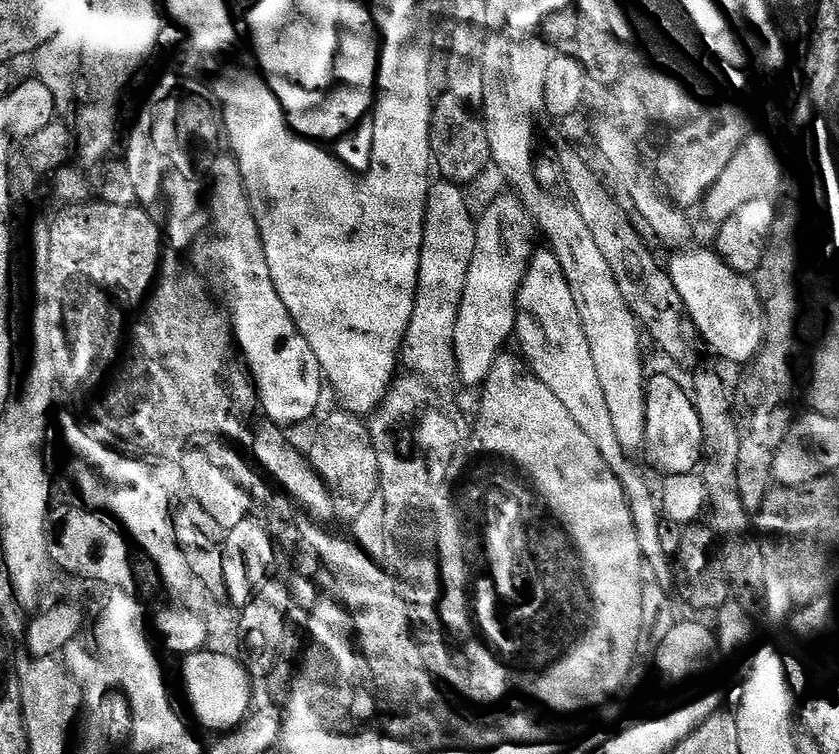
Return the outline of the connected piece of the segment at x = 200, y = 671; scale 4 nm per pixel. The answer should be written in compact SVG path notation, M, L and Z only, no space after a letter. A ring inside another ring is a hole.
M203 650L185 655L182 662L184 662L184 696L192 707L191 719L197 725L200 723L202 727L216 732L212 734L223 734L231 728L238 727L248 717L254 704L252 701L254 680L237 657Z

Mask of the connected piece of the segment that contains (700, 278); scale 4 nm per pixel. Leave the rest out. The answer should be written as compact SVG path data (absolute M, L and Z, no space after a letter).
M711 247L683 248L676 250L681 252L674 253L666 267L682 298L684 311L718 355L733 360L737 366L747 364L764 343L764 304L755 283L745 273L735 272Z

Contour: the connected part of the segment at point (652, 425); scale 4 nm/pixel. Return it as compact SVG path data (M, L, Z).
M664 372L649 375L646 383L646 444L652 447L657 466L664 474L695 469L702 460L702 422L698 422L698 410L689 389Z

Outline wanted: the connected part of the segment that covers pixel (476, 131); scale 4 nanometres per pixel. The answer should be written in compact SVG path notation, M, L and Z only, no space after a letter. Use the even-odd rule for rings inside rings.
M441 91L432 102L430 146L432 158L439 175L445 180L465 182L472 180L492 160L488 130L483 119L471 107L450 91Z

